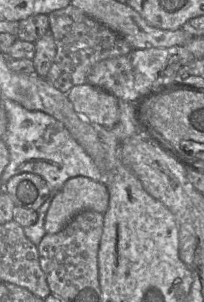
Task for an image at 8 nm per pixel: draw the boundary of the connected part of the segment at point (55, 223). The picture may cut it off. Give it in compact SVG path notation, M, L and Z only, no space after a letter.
M85 176L68 179L54 196L46 213L44 230L55 234L79 212L92 210L104 214L109 206L105 184Z

